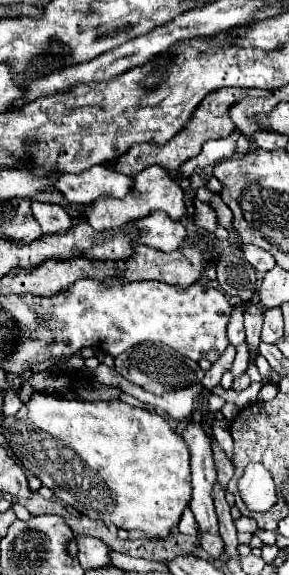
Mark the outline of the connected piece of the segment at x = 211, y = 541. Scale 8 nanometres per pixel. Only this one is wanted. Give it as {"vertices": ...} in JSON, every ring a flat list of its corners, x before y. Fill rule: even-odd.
{"vertices":[[199,533,202,535,200,540,201,548,212,558,219,559,224,551,224,542,219,535,211,535,211,533]]}

